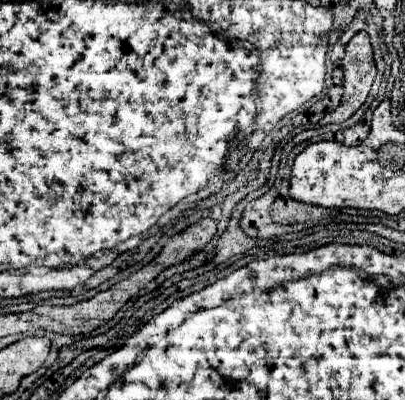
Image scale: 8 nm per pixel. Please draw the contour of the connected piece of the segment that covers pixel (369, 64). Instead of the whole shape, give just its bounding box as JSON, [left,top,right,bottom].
[318,31,376,127]

